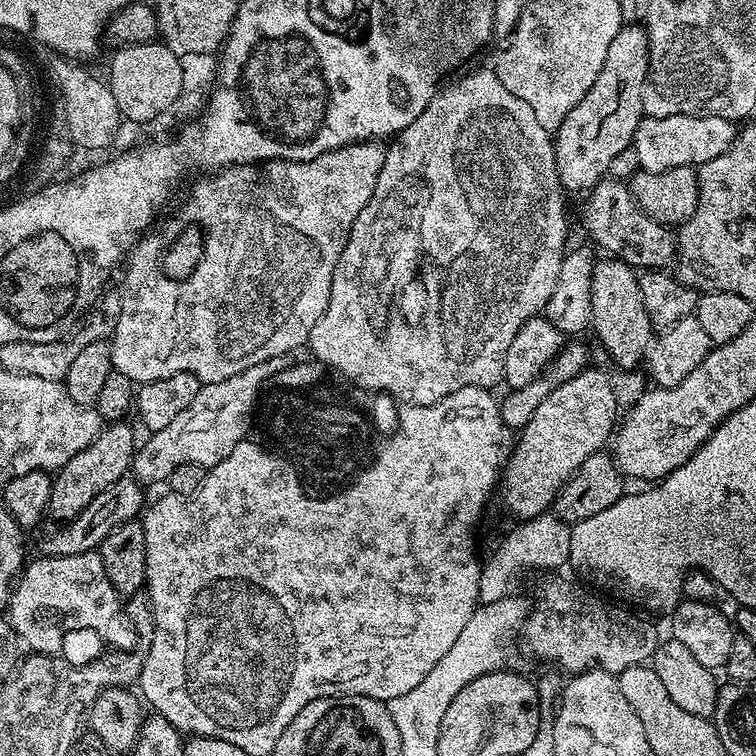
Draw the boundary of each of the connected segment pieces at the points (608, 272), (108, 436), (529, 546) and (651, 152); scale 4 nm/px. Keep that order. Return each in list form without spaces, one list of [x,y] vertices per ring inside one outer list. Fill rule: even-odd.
[[[615,258],[597,259],[592,266],[590,282],[590,306],[592,307],[591,331],[596,331],[600,344],[612,355],[620,370],[632,370],[636,363],[645,359],[654,339],[654,329],[642,306],[642,290],[639,275],[623,260]]]
[[[112,422],[101,427],[98,438],[86,446],[86,450],[78,450],[70,462],[66,462],[55,473],[52,481],[52,493],[48,503],[50,516],[56,522],[71,522],[98,494],[105,492],[114,482],[125,479],[132,466],[132,457],[138,451],[136,436],[128,422]]]
[[[555,514],[535,516],[531,522],[521,523],[520,528],[512,528],[500,544],[500,553],[483,561],[480,570],[480,604],[498,602],[509,595],[516,584],[516,579],[523,572],[536,572],[539,568],[560,568],[568,564],[570,554],[571,527]]]
[[[645,116],[640,121],[630,147],[638,154],[638,162],[645,172],[661,172],[678,166],[690,168],[710,162],[710,158],[718,158],[718,154],[726,154],[728,147],[736,141],[737,131],[733,121],[717,116]]]

